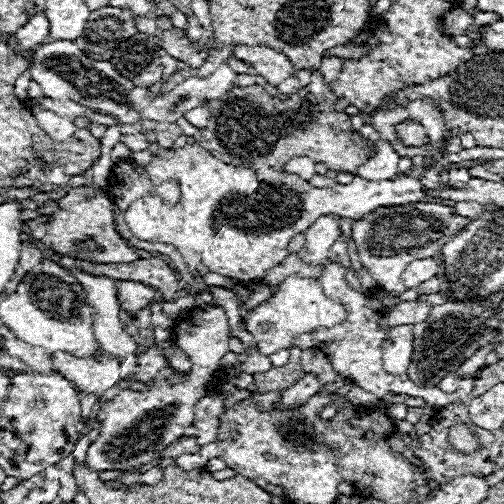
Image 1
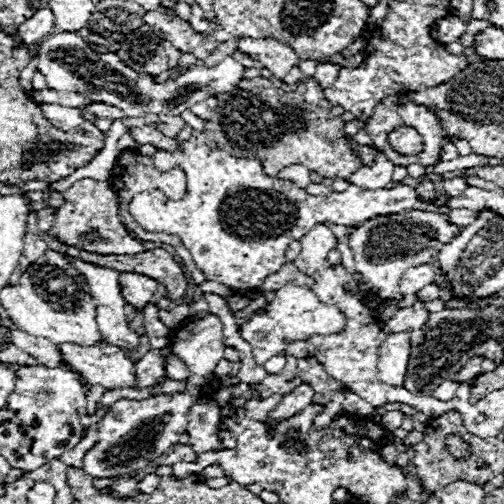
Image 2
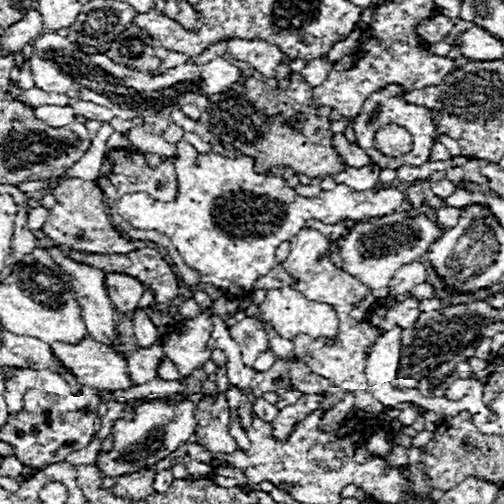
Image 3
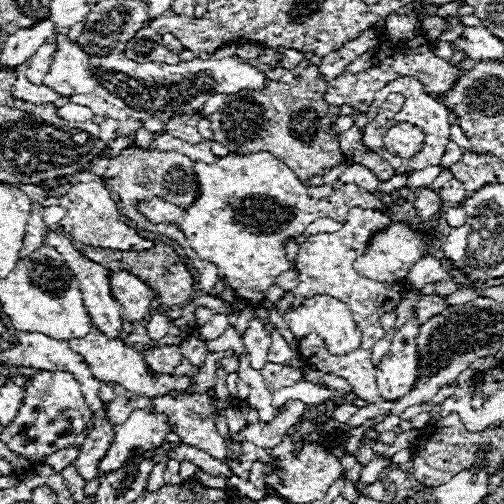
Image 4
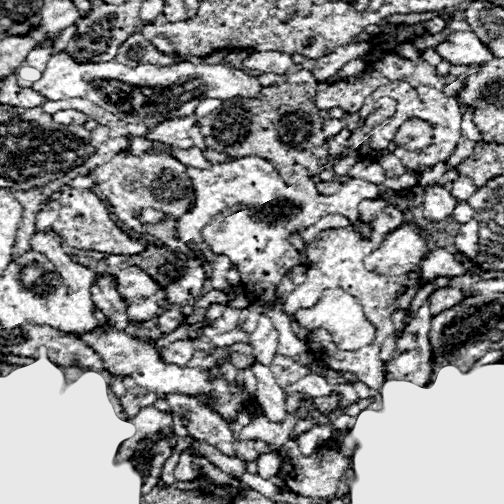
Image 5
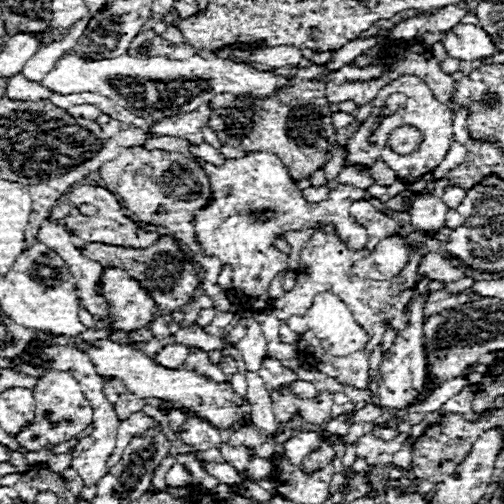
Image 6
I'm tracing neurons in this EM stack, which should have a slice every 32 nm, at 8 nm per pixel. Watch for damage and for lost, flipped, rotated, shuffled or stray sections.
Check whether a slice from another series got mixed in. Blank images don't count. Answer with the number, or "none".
none

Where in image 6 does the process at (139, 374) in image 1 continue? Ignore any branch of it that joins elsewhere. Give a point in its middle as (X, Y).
(170, 357)

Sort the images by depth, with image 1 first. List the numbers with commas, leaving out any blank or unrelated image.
1, 2, 3, 4, 5, 6

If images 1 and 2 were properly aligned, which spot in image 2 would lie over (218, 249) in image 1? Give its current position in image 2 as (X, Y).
(213, 257)

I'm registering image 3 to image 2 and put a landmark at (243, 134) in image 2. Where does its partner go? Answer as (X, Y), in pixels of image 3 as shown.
(232, 134)

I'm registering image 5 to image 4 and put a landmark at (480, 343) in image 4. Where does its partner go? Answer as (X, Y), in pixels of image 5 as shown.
(490, 338)

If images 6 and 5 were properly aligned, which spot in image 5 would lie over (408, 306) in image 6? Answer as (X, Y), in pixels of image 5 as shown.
(418, 301)

